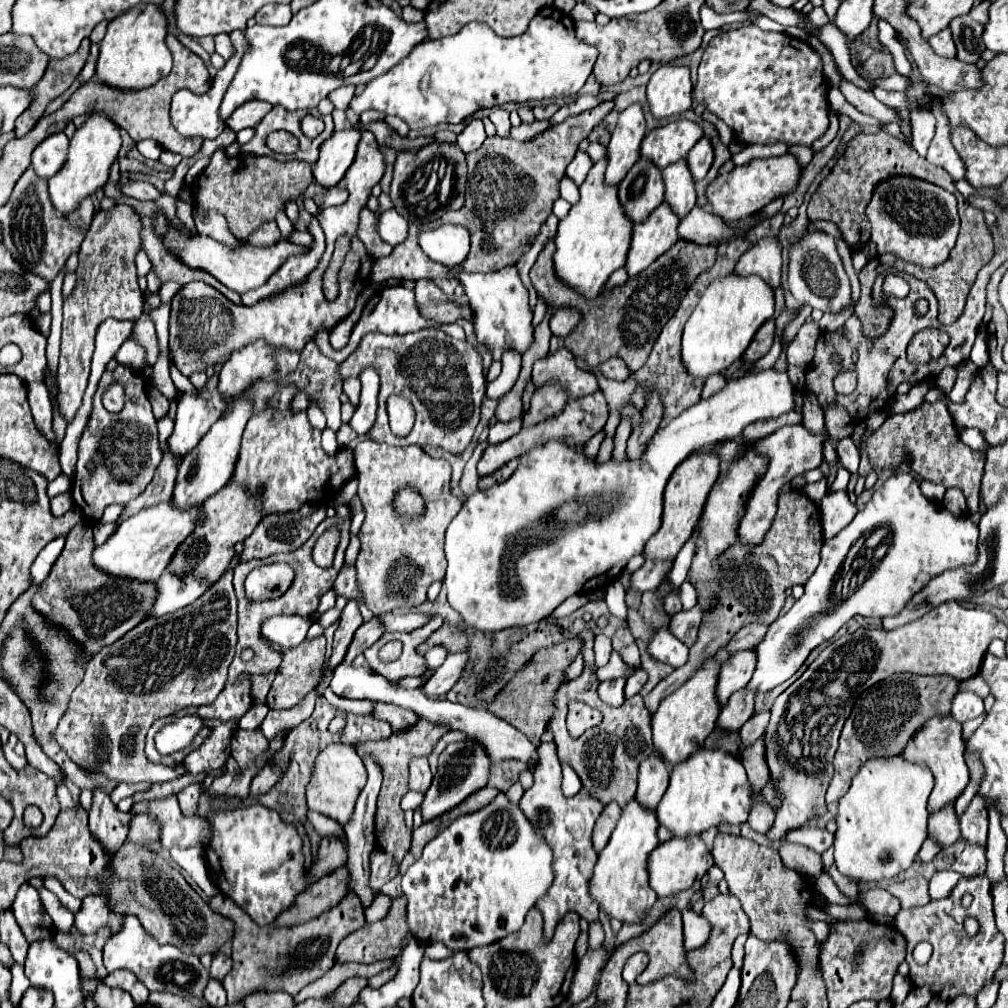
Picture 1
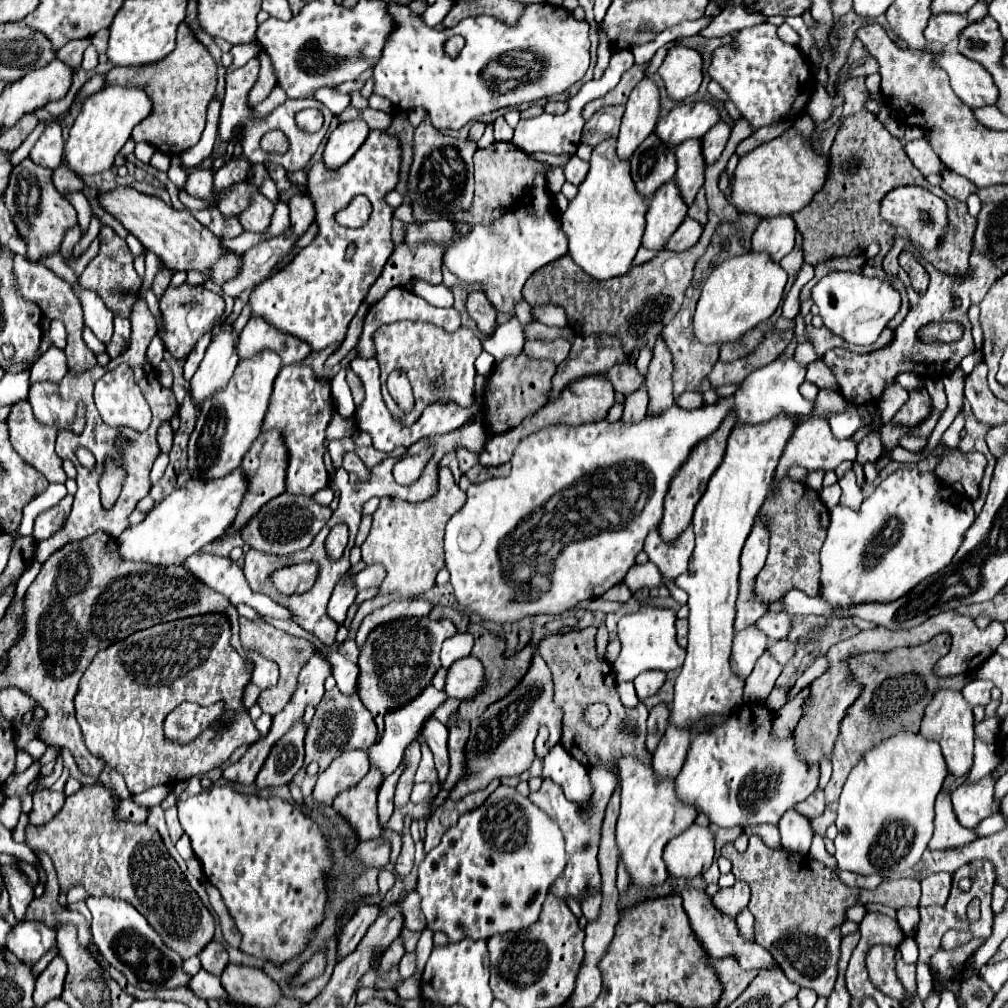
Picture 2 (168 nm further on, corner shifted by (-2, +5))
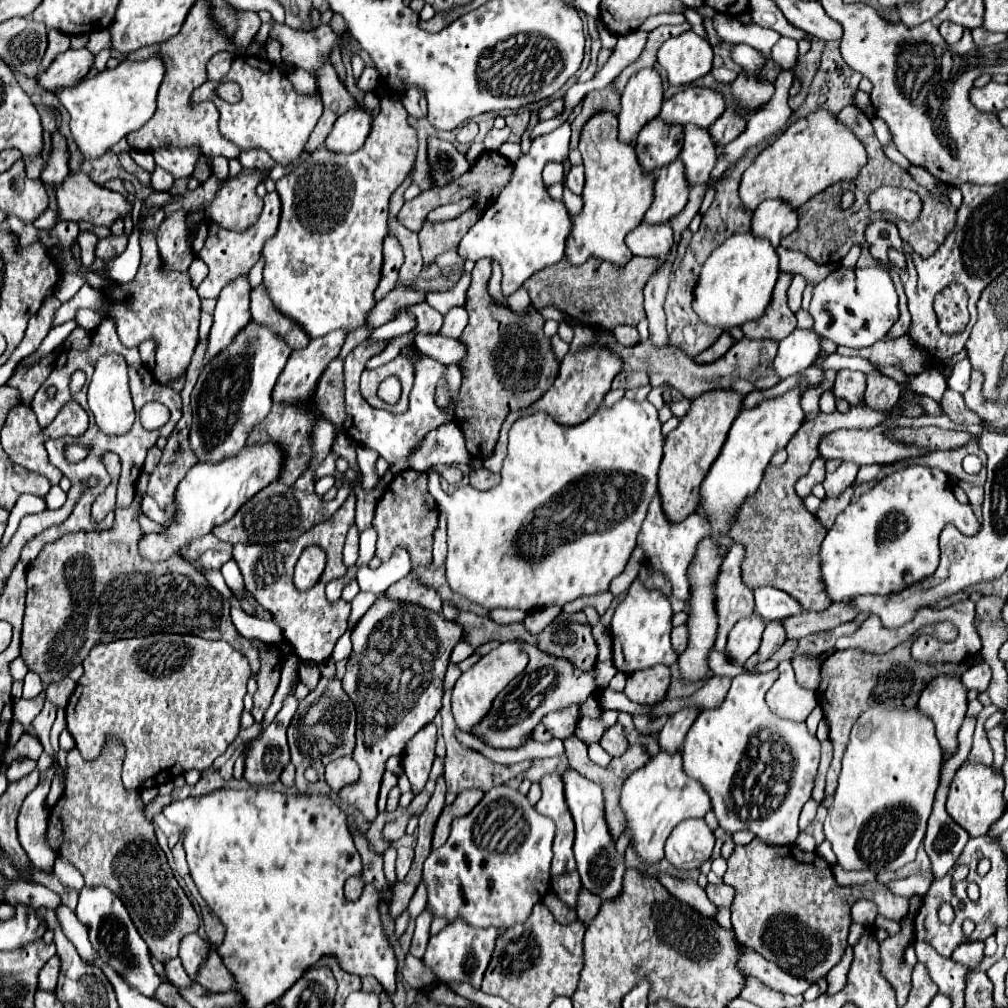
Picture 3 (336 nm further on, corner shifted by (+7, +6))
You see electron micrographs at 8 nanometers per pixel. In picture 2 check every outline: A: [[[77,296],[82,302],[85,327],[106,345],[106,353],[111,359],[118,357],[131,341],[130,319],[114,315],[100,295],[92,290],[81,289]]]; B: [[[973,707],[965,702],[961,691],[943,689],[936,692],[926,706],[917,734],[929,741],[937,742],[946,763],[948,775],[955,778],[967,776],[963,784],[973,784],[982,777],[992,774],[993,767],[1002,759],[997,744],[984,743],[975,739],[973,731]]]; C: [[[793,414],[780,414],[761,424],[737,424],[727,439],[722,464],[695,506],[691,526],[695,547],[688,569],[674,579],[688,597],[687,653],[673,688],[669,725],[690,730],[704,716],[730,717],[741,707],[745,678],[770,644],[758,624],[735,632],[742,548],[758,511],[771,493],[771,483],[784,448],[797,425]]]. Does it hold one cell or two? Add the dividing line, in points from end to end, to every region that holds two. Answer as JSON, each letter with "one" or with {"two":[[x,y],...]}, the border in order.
{"A":{"two":[[115,315],[111,321],[113,326],[112,334],[109,341],[105,344]]},"B":{"two":[[975,739],[972,748],[972,764],[967,775]]},"C":{"two":[[735,632],[730,649],[729,665],[737,675],[744,679]]}}

